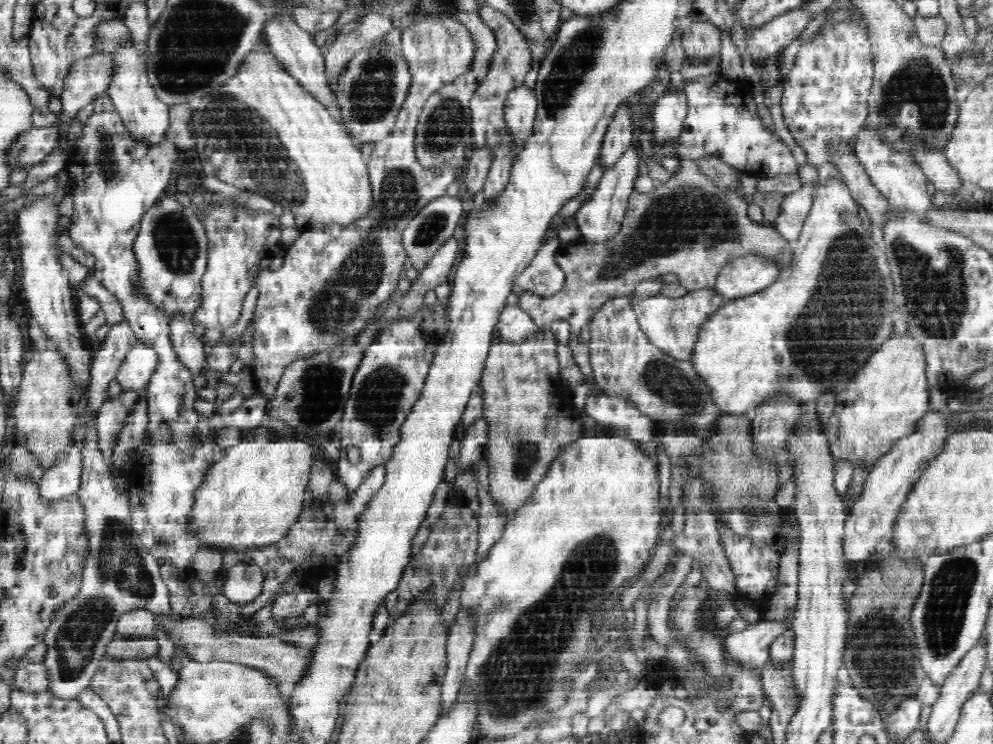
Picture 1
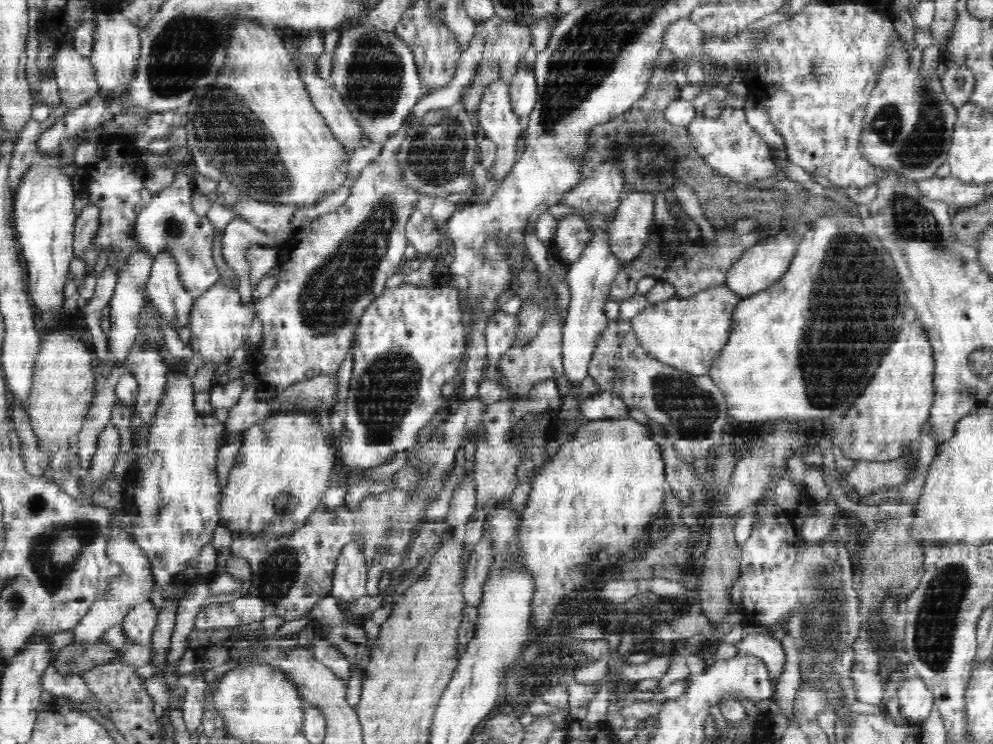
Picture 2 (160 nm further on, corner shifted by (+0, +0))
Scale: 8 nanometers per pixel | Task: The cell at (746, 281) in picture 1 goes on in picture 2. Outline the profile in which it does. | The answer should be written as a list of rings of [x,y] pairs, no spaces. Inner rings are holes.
[[[781,232],[772,240],[766,240],[764,244],[756,244],[740,260],[730,268],[725,278],[725,285],[732,290],[732,293],[740,298],[756,295],[758,292],[767,290],[774,282],[778,281],[788,271],[793,257],[796,255],[797,246],[803,240],[803,236],[798,234],[788,234]]]

